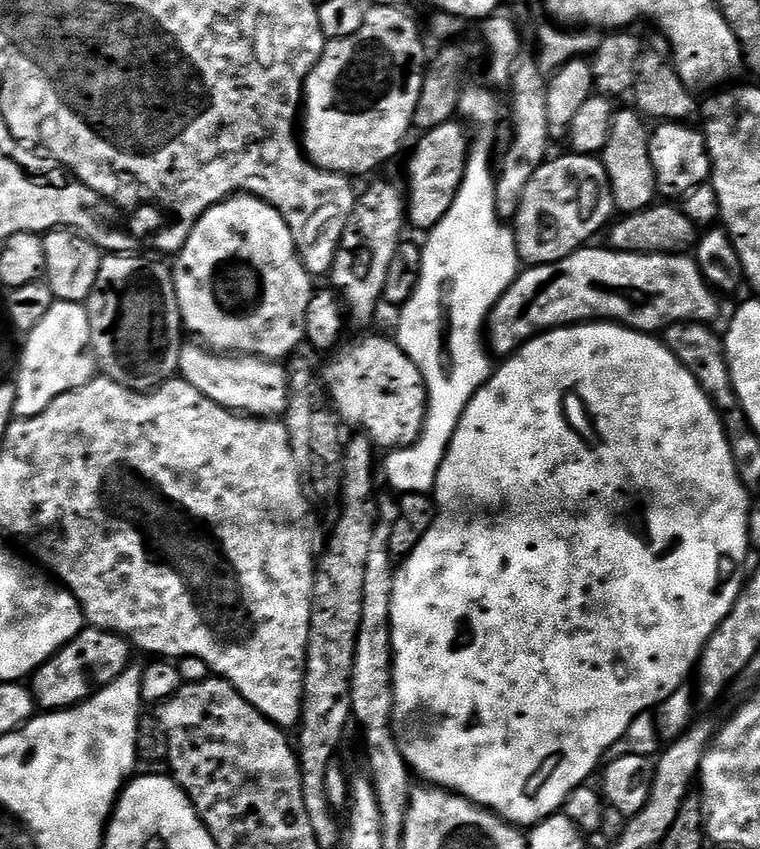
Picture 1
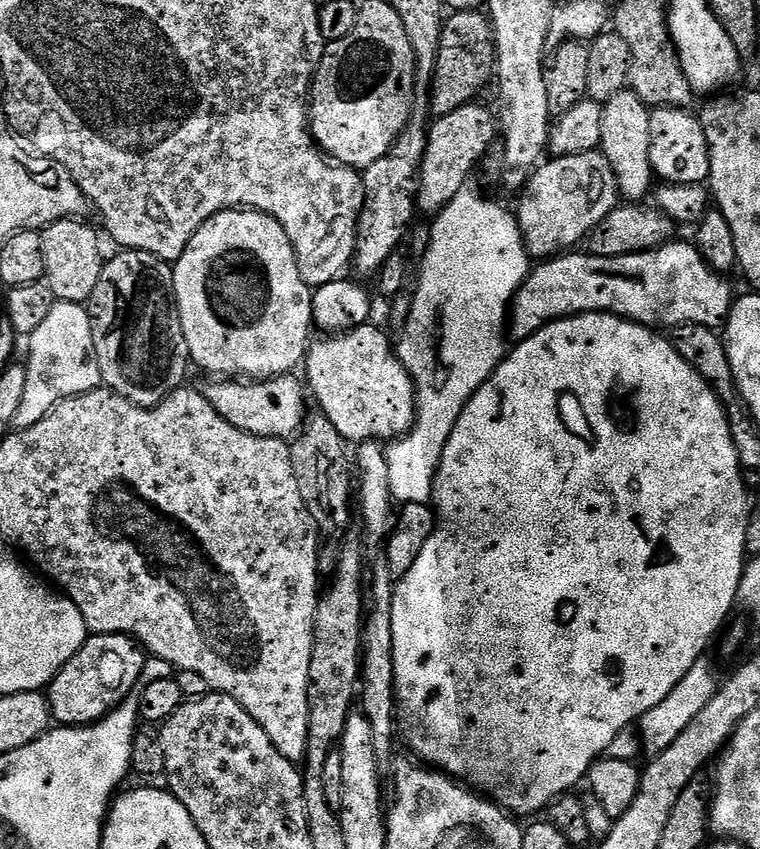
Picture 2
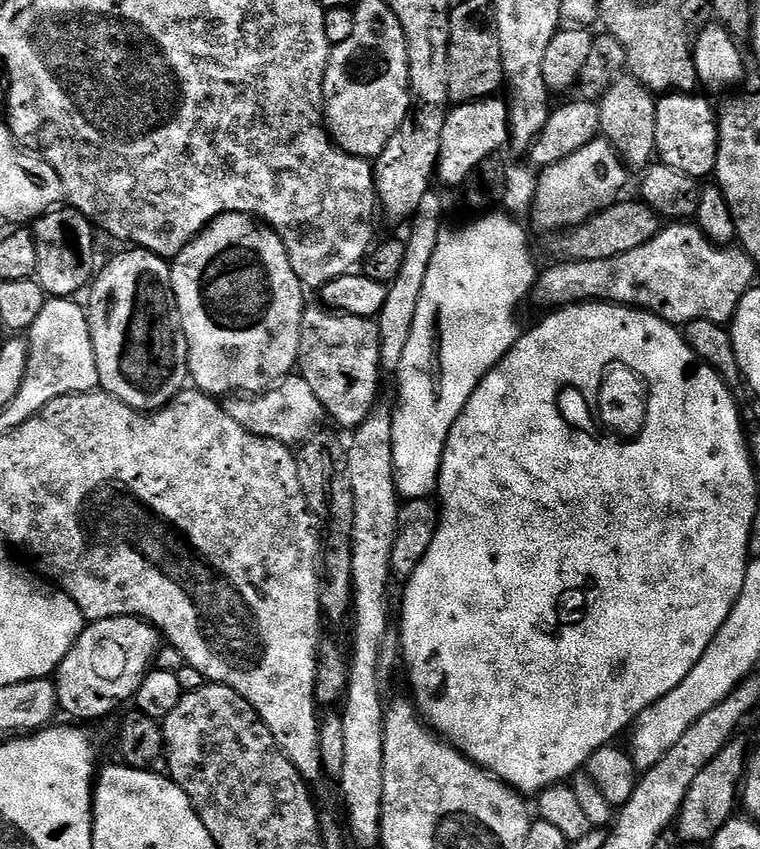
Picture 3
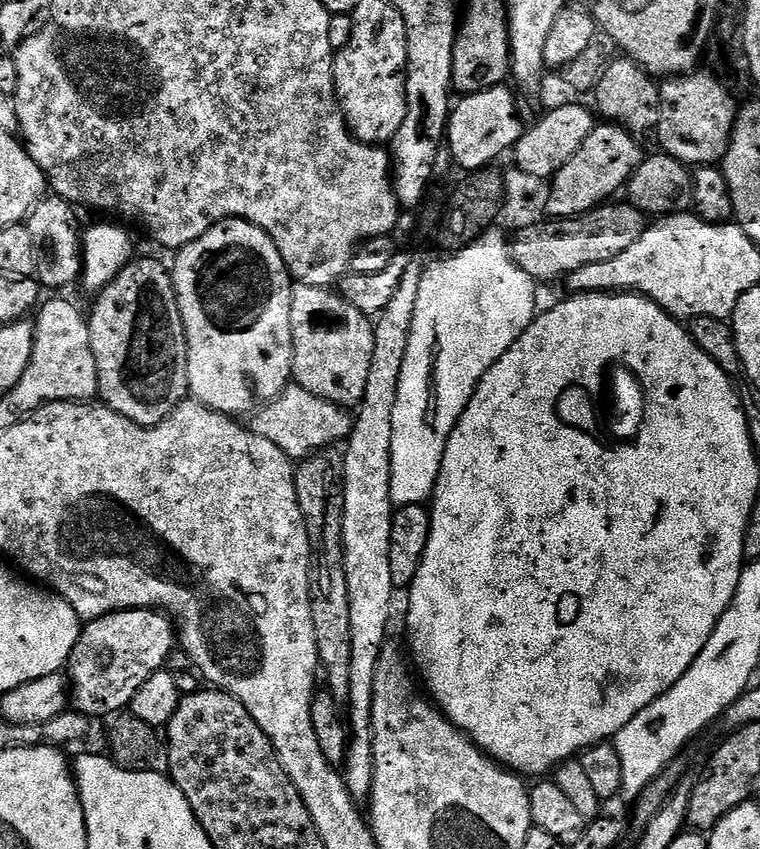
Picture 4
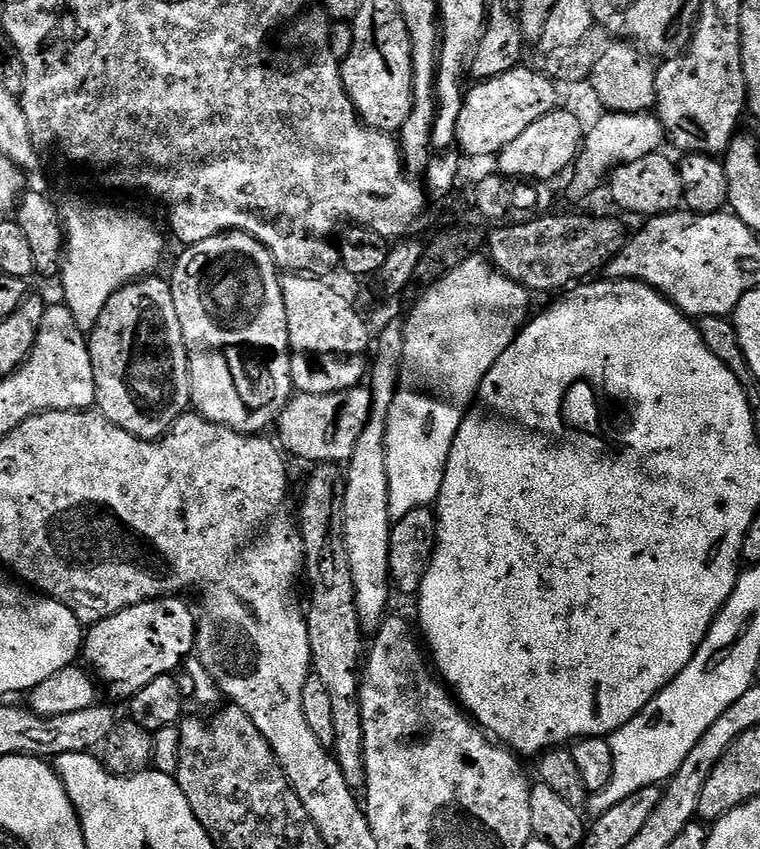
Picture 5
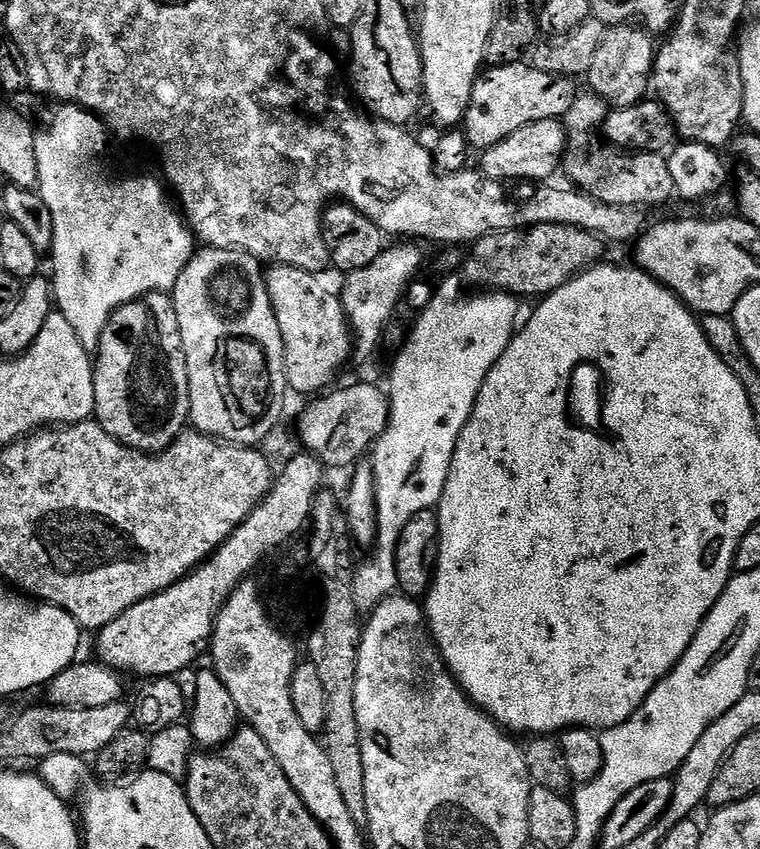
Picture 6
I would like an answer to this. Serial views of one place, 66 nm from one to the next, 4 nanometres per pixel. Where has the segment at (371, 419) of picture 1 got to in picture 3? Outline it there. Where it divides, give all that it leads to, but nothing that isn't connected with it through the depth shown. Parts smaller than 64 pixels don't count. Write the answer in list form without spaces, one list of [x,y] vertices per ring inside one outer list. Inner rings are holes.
[[[323,306],[305,307],[300,331],[299,375],[304,377],[310,390],[322,402],[325,413],[332,416],[348,430],[355,430],[372,412],[378,403],[380,392],[379,326],[375,319],[366,316],[347,316],[344,312],[334,312]]]

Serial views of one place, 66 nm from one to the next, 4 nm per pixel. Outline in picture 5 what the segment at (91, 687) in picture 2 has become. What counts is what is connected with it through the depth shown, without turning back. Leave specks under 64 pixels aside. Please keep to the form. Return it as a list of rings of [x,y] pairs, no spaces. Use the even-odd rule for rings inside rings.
[[[179,595],[147,600],[113,612],[110,618],[102,618],[85,631],[83,663],[103,687],[108,687],[110,695],[131,698],[146,682],[173,675],[193,655],[198,612],[184,600]]]

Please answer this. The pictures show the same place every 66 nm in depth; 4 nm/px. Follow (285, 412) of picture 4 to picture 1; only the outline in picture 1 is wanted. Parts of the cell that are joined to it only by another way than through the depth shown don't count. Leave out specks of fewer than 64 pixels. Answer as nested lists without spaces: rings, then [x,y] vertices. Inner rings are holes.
[[[188,342],[180,351],[179,375],[194,390],[233,412],[253,418],[280,418],[287,410],[289,373],[280,362],[243,354],[213,354],[203,343]]]

